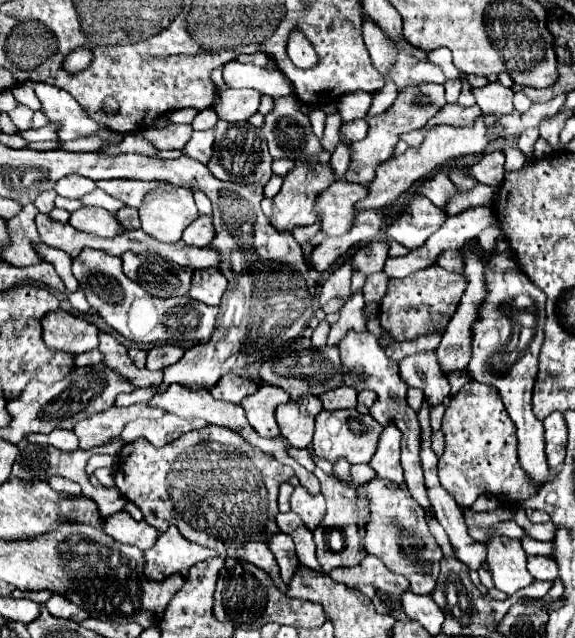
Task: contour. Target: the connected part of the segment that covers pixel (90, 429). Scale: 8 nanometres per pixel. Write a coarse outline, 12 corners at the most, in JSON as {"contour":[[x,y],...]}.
{"contour":[[147,404],[109,408],[75,426],[81,450],[121,436],[127,422],[159,418]]}

